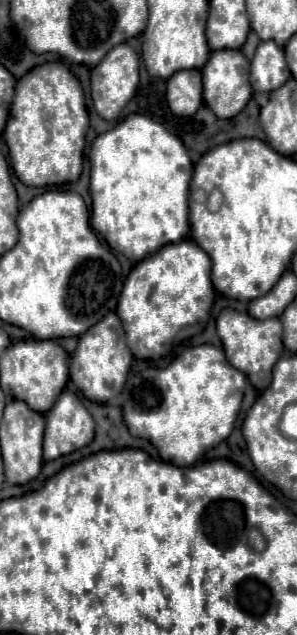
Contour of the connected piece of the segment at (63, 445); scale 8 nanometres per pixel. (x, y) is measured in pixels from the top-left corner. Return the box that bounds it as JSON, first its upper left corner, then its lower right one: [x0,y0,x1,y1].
[43,390,95,460]

